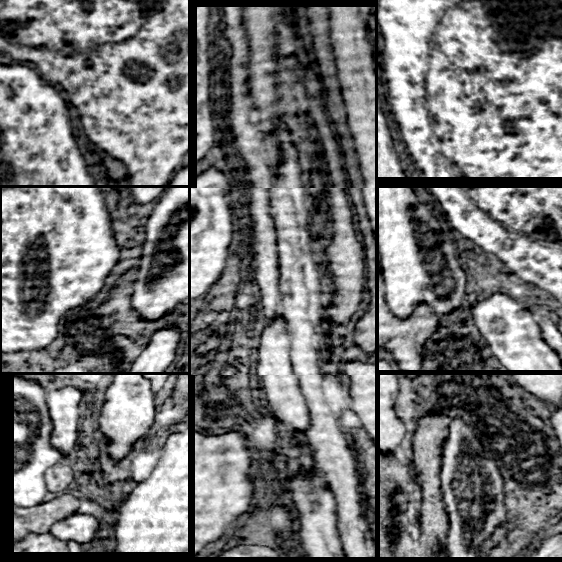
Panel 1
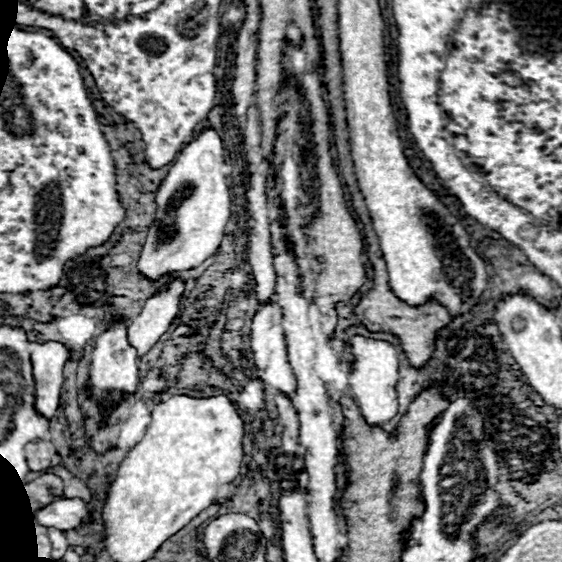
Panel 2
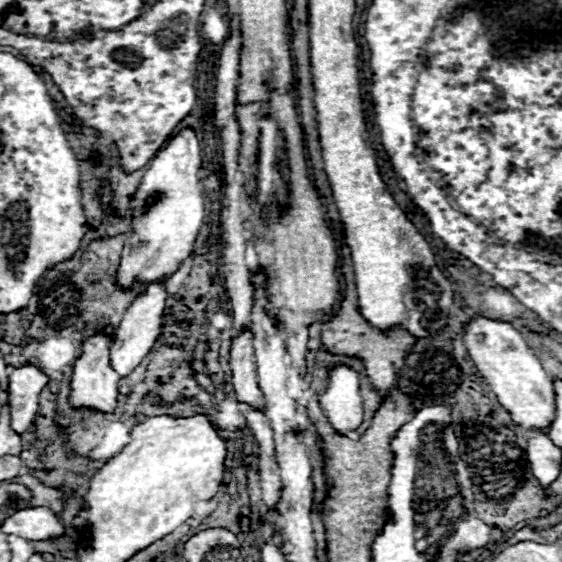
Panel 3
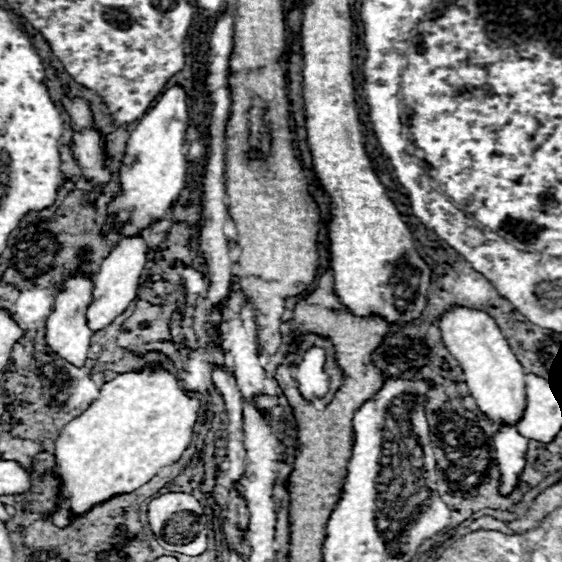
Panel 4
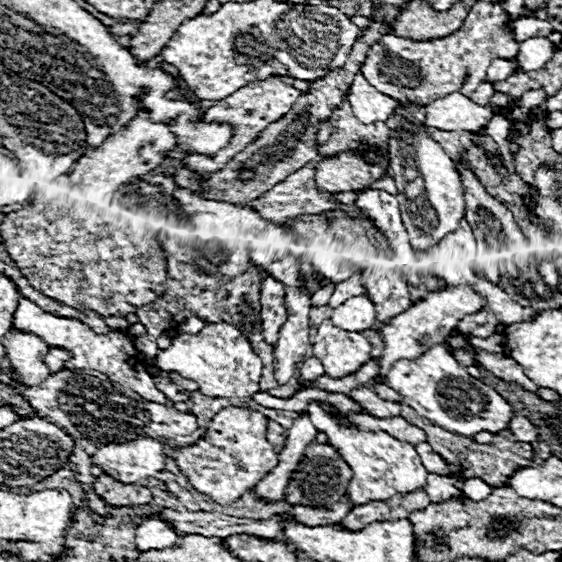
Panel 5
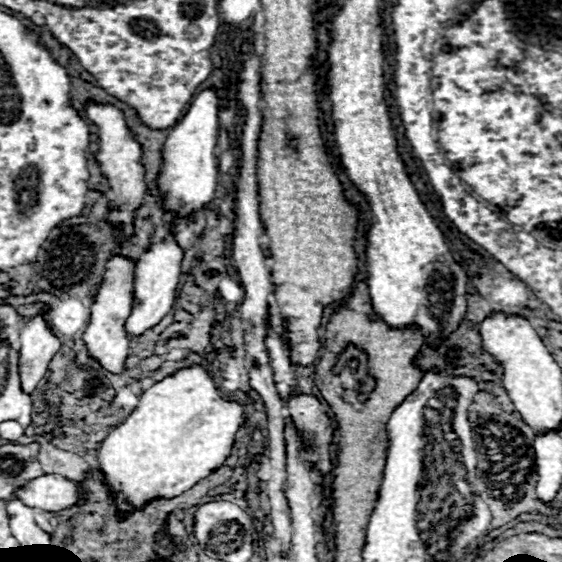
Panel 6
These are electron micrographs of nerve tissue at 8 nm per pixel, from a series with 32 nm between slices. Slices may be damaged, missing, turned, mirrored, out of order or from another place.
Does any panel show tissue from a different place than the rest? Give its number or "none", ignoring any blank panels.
5

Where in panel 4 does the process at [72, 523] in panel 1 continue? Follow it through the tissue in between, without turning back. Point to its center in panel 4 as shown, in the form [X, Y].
[4, 477]

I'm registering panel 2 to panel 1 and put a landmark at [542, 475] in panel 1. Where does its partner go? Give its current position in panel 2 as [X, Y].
[534, 464]

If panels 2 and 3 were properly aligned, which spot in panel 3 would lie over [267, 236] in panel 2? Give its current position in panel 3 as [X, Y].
[242, 243]

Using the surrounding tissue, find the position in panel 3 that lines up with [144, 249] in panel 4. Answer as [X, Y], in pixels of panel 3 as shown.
[167, 288]

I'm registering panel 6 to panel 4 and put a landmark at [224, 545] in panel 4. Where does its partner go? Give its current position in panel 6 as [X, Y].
[265, 552]

